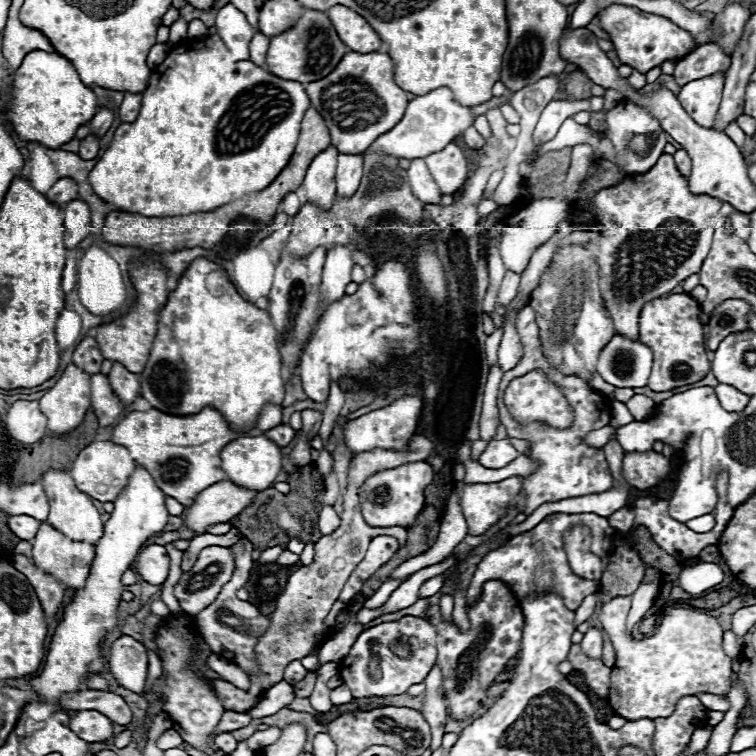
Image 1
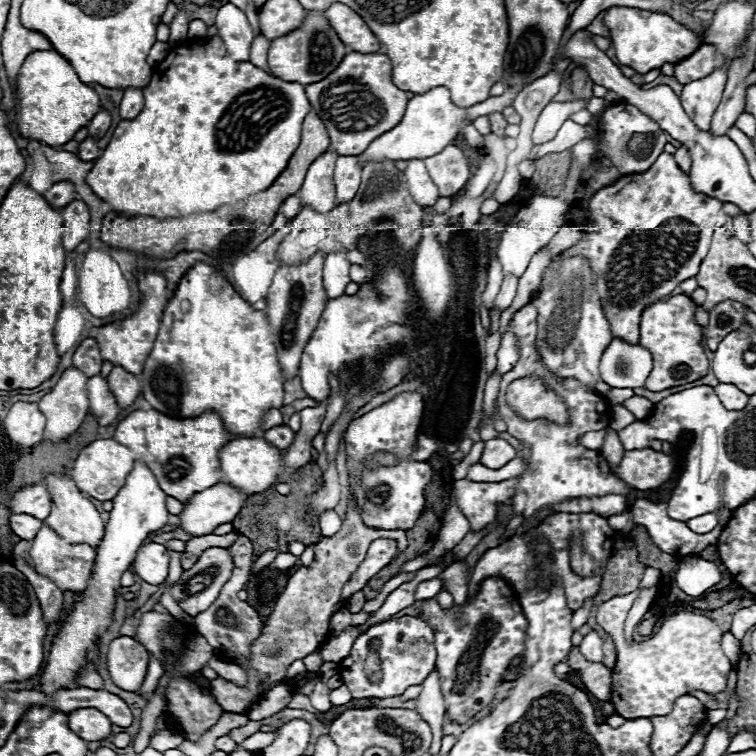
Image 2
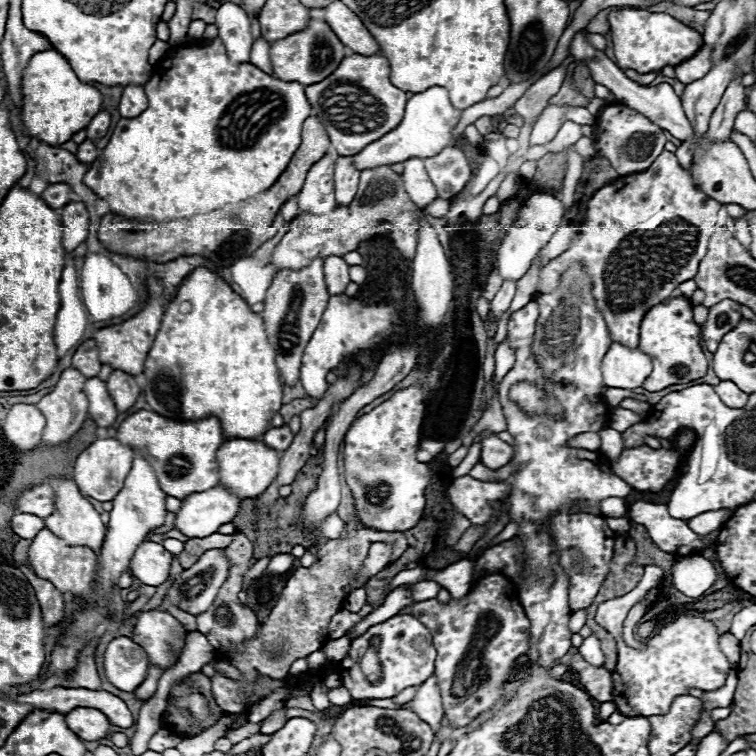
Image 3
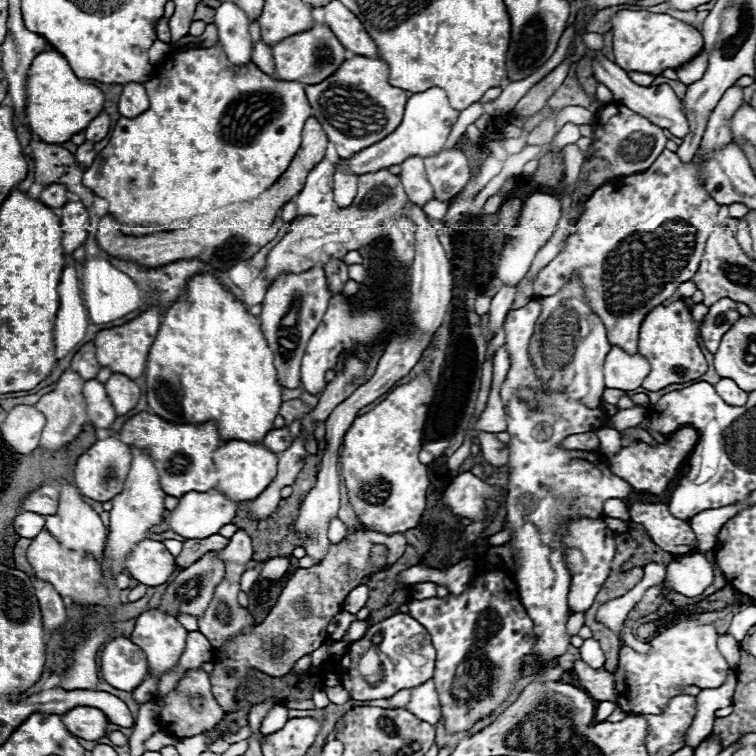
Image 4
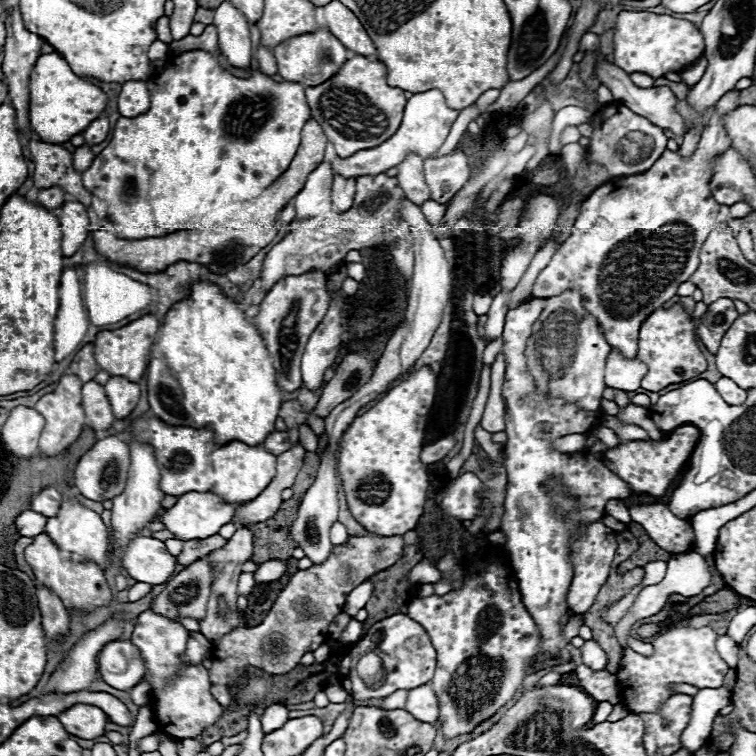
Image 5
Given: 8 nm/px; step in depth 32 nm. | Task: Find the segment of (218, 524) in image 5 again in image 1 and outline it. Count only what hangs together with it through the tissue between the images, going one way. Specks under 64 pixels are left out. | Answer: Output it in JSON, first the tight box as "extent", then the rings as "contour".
{"extent":[184,480,258,534],"contour":[[[230,480],[212,484],[198,494],[198,500],[190,508],[186,508],[184,526],[196,534],[204,534],[208,532],[208,526],[228,522],[230,518],[238,516],[246,506],[254,502],[256,494],[258,492],[242,488]]]}

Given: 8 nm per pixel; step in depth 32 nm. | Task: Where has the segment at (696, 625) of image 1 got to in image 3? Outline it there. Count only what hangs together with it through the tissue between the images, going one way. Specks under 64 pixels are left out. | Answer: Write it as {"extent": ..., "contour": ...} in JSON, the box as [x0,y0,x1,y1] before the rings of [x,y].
{"extent":[596,594,730,716],"contour":[[[628,594],[620,598],[606,600],[598,606],[596,622],[604,626],[618,644],[618,664],[612,672],[614,678],[614,704],[624,716],[660,716],[670,710],[674,698],[686,694],[690,688],[704,692],[720,690],[730,672],[730,662],[720,652],[718,640],[720,632],[714,622],[704,620],[694,614],[678,614],[666,622],[656,636],[644,642],[644,650],[636,650],[624,644],[622,624],[624,624],[624,602]]]}

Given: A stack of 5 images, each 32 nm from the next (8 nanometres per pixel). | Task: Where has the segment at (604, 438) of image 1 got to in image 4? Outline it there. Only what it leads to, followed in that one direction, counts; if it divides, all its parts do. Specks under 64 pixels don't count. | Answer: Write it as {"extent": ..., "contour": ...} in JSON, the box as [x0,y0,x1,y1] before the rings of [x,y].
{"extent":[562,432,600,450],"contour":[[[584,432],[584,434],[574,434],[574,436],[568,436],[564,442],[562,442],[562,448],[566,450],[594,450],[600,446],[600,440],[594,432]]]}

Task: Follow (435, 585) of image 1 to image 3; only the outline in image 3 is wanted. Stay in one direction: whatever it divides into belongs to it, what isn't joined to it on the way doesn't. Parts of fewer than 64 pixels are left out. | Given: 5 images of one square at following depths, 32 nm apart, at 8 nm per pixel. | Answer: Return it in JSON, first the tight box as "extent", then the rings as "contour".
{"extent":[416,580,440,600],"contour":[[[430,580],[430,582],[418,582],[416,584],[416,600],[430,600],[430,598],[436,598],[440,590],[440,584]]]}

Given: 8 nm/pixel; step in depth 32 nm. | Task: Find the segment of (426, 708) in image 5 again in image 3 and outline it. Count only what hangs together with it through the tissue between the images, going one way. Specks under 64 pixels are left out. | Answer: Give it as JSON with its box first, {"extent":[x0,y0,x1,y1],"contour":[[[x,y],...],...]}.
{"extent":[412,676,444,734],"contour":[[[430,676],[418,690],[418,694],[412,700],[412,708],[424,722],[428,722],[434,730],[434,734],[438,734],[440,730],[440,722],[444,718],[444,708],[442,708],[442,698],[440,698],[440,690],[438,690],[438,682],[436,676]]]}

